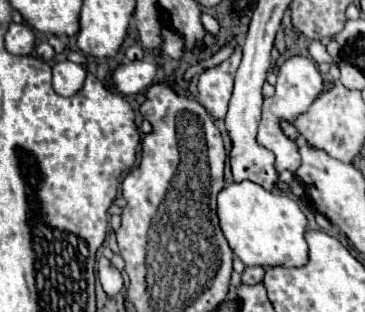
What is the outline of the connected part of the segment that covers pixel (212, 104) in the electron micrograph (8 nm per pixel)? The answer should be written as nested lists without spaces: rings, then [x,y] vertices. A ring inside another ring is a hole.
[[[237,46],[229,60],[221,62],[215,68],[205,70],[199,76],[197,88],[199,88],[201,104],[217,120],[225,118],[227,104],[229,104],[229,98],[231,98],[231,88],[233,88],[233,76],[235,76],[235,70],[239,66],[239,60],[241,60],[241,48]]]

